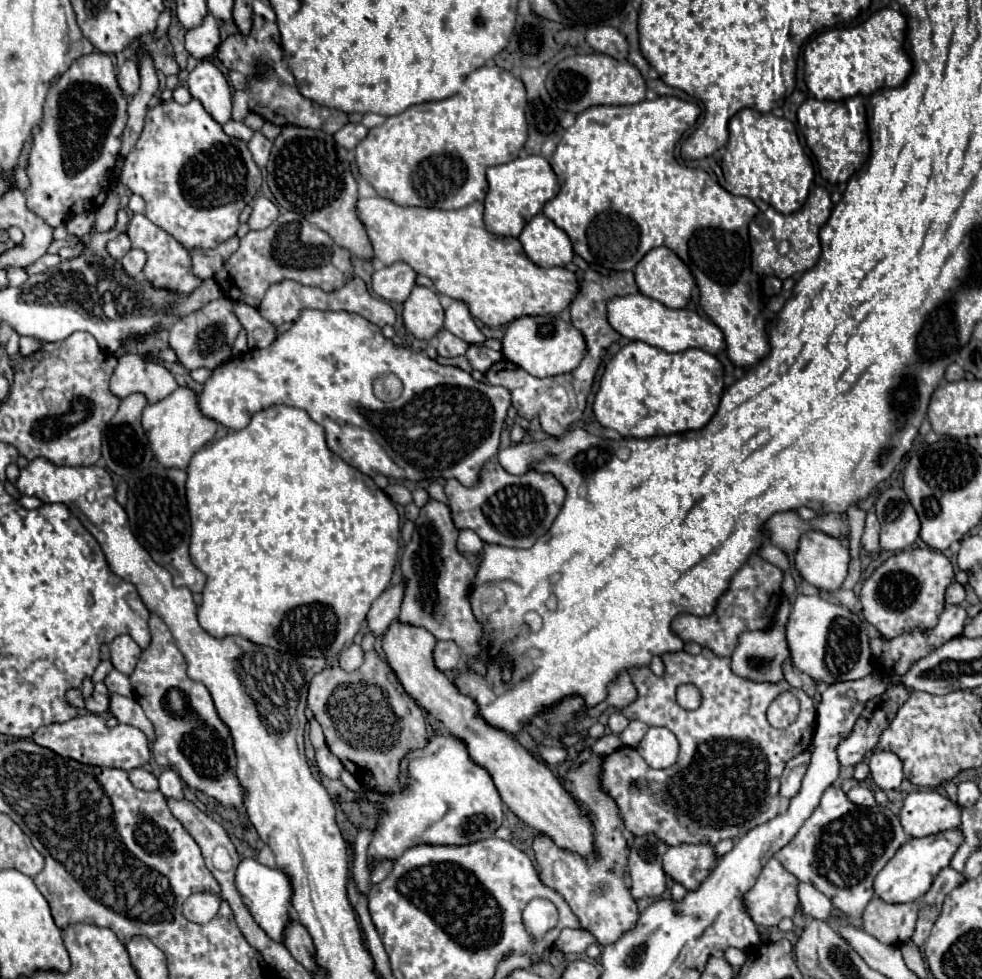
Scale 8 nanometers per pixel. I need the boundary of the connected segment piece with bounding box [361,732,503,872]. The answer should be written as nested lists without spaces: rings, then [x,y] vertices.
[[[435,732],[421,750],[407,754],[405,786],[407,788],[389,794],[379,794],[361,786],[361,798],[373,804],[383,804],[383,814],[377,820],[373,840],[367,848],[369,872],[379,862],[397,860],[411,846],[461,846],[479,842],[493,836],[503,824],[503,802],[499,800],[491,776],[483,766],[471,760],[465,742],[451,734]]]

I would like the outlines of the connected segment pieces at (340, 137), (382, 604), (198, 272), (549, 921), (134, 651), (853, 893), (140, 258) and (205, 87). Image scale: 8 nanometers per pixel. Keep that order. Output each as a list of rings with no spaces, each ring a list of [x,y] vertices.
[[[345,124],[335,134],[335,142],[347,150],[355,148],[367,136],[367,128],[363,124]]]
[[[405,582],[389,586],[373,604],[367,614],[367,624],[373,634],[383,634],[387,626],[397,618],[401,608],[401,598],[405,594]]]
[[[233,236],[231,240],[225,242],[223,248],[213,248],[213,250],[189,250],[191,256],[191,270],[197,278],[213,278],[215,272],[223,266],[223,260],[229,258],[235,250],[239,248],[239,238]]]
[[[543,898],[531,900],[523,910],[523,926],[533,940],[539,940],[549,930],[553,930],[557,926],[557,920],[559,920],[559,912],[555,904]]]
[[[117,636],[111,644],[109,644],[109,650],[111,650],[111,662],[113,666],[123,672],[123,674],[131,674],[139,656],[141,656],[141,648],[133,642],[131,636]]]
[[[829,786],[821,804],[805,820],[797,836],[781,848],[775,858],[799,882],[813,884],[845,916],[861,916],[873,898],[873,880],[879,870],[907,842],[907,836],[887,806],[857,806],[847,800],[841,788]]]
[[[131,248],[131,250],[123,256],[123,260],[121,260],[121,264],[123,264],[123,268],[125,268],[125,272],[127,272],[129,276],[137,276],[137,274],[143,270],[145,262],[147,262],[145,252],[143,252],[143,250],[137,250],[137,248]]]
[[[199,62],[189,74],[189,90],[203,104],[203,108],[219,122],[231,120],[231,90],[223,72],[211,62]]]

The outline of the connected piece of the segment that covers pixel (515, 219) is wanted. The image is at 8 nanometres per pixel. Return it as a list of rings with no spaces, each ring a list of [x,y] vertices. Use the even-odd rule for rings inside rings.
[[[535,154],[489,168],[487,182],[489,190],[485,196],[485,228],[497,236],[519,236],[523,226],[535,214],[539,214],[543,204],[549,202],[559,190],[551,164],[543,156]]]

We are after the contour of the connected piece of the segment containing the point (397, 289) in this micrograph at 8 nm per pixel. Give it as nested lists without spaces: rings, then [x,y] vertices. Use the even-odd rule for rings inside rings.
[[[395,262],[391,266],[385,266],[373,274],[371,286],[377,296],[389,300],[389,302],[405,302],[415,286],[417,272],[405,264],[405,262]]]

